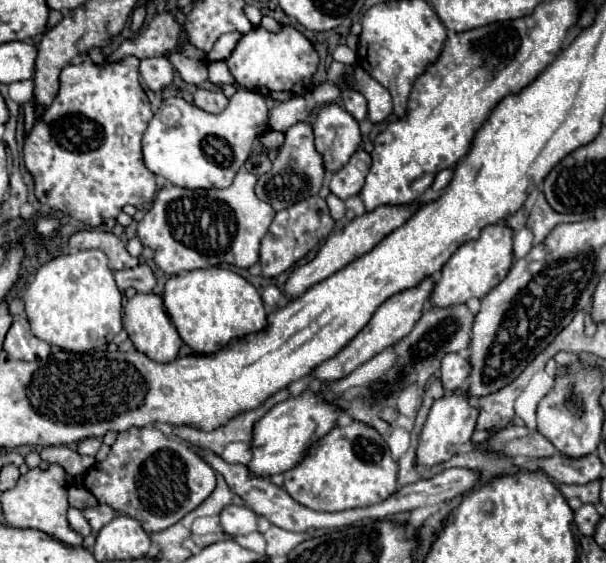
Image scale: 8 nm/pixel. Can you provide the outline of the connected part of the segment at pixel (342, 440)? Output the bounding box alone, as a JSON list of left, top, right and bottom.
[285,421,397,513]

